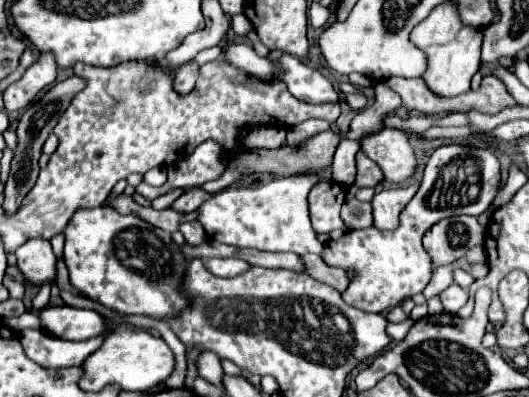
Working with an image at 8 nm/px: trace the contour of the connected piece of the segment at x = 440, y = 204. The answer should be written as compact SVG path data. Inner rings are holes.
M444 144L436 148L424 168L418 192L400 214L400 224L396 230L386 232L372 226L366 230L346 232L338 240L324 244L322 260L328 266L352 268L356 272L356 278L342 294L344 302L366 312L384 312L400 304L404 298L422 292L432 276L432 260L422 246L424 232L442 218L482 214L494 200L498 184L500 164L488 146L470 148L462 144ZM472 186L476 186L476 192L470 194Z

